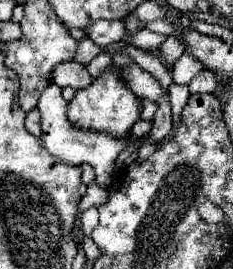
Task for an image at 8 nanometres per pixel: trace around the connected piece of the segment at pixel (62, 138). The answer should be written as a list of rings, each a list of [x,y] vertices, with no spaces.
[[[50,83],[46,87],[46,91],[40,95],[38,109],[42,115],[42,141],[44,141],[44,147],[48,149],[48,153],[60,157],[64,163],[70,163],[70,165],[84,165],[84,163],[92,165],[96,171],[98,187],[108,189],[116,179],[116,171],[118,171],[116,169],[116,157],[128,145],[128,141],[116,139],[108,133],[74,129],[66,117],[68,103],[62,97],[62,87],[58,87],[56,83]]]

